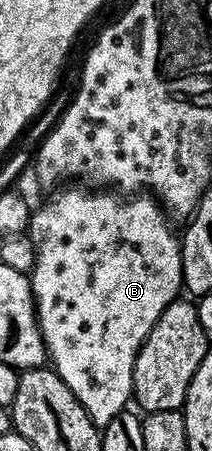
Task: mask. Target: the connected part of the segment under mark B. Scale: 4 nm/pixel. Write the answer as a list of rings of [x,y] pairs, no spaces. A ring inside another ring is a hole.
[[[74,188],[71,192],[60,193],[51,204],[43,203],[41,205],[43,208],[39,212],[37,209],[31,215],[28,225],[29,235],[34,235],[35,241],[33,240],[33,243],[36,245],[36,255],[32,260],[34,273],[31,271],[28,279],[30,292],[34,296],[34,306],[42,329],[42,336],[46,339],[49,363],[57,372],[58,377],[66,383],[68,390],[80,402],[82,409],[90,416],[90,421],[99,426],[112,422],[112,418],[119,416],[131,403],[134,388],[132,370],[134,369],[134,359],[138,353],[138,347],[146,340],[146,335],[150,333],[160,314],[179,295],[180,289],[183,287],[182,249],[176,236],[170,233],[169,226],[162,221],[163,213],[160,211],[159,205],[150,198],[130,198],[127,200],[130,200],[127,204],[117,204],[116,201],[109,200],[106,196],[93,196],[90,192],[81,192],[80,189]]]

